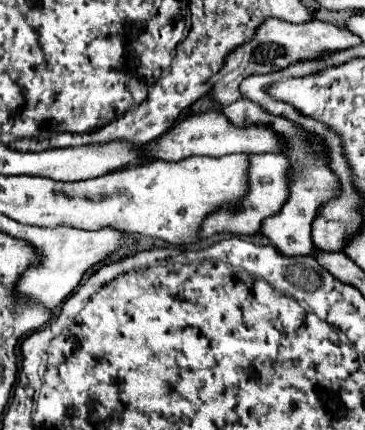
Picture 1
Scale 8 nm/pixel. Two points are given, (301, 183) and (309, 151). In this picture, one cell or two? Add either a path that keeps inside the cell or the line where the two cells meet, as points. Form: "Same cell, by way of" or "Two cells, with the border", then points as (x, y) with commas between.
Same cell, by way of (304, 180)

